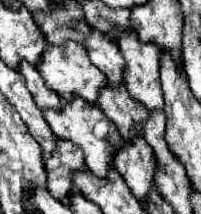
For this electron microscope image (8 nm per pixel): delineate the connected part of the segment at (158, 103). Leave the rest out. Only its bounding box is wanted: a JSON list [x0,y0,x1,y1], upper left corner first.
[117,31,163,111]

